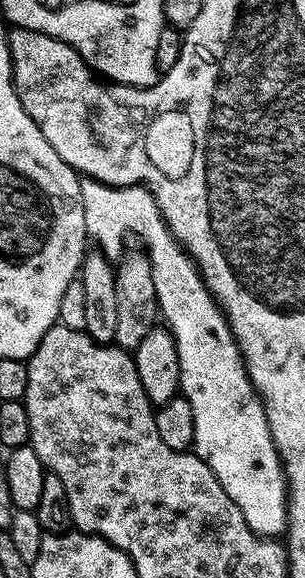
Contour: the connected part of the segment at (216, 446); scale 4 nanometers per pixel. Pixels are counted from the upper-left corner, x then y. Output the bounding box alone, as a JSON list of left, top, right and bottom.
[81,177,289,539]

